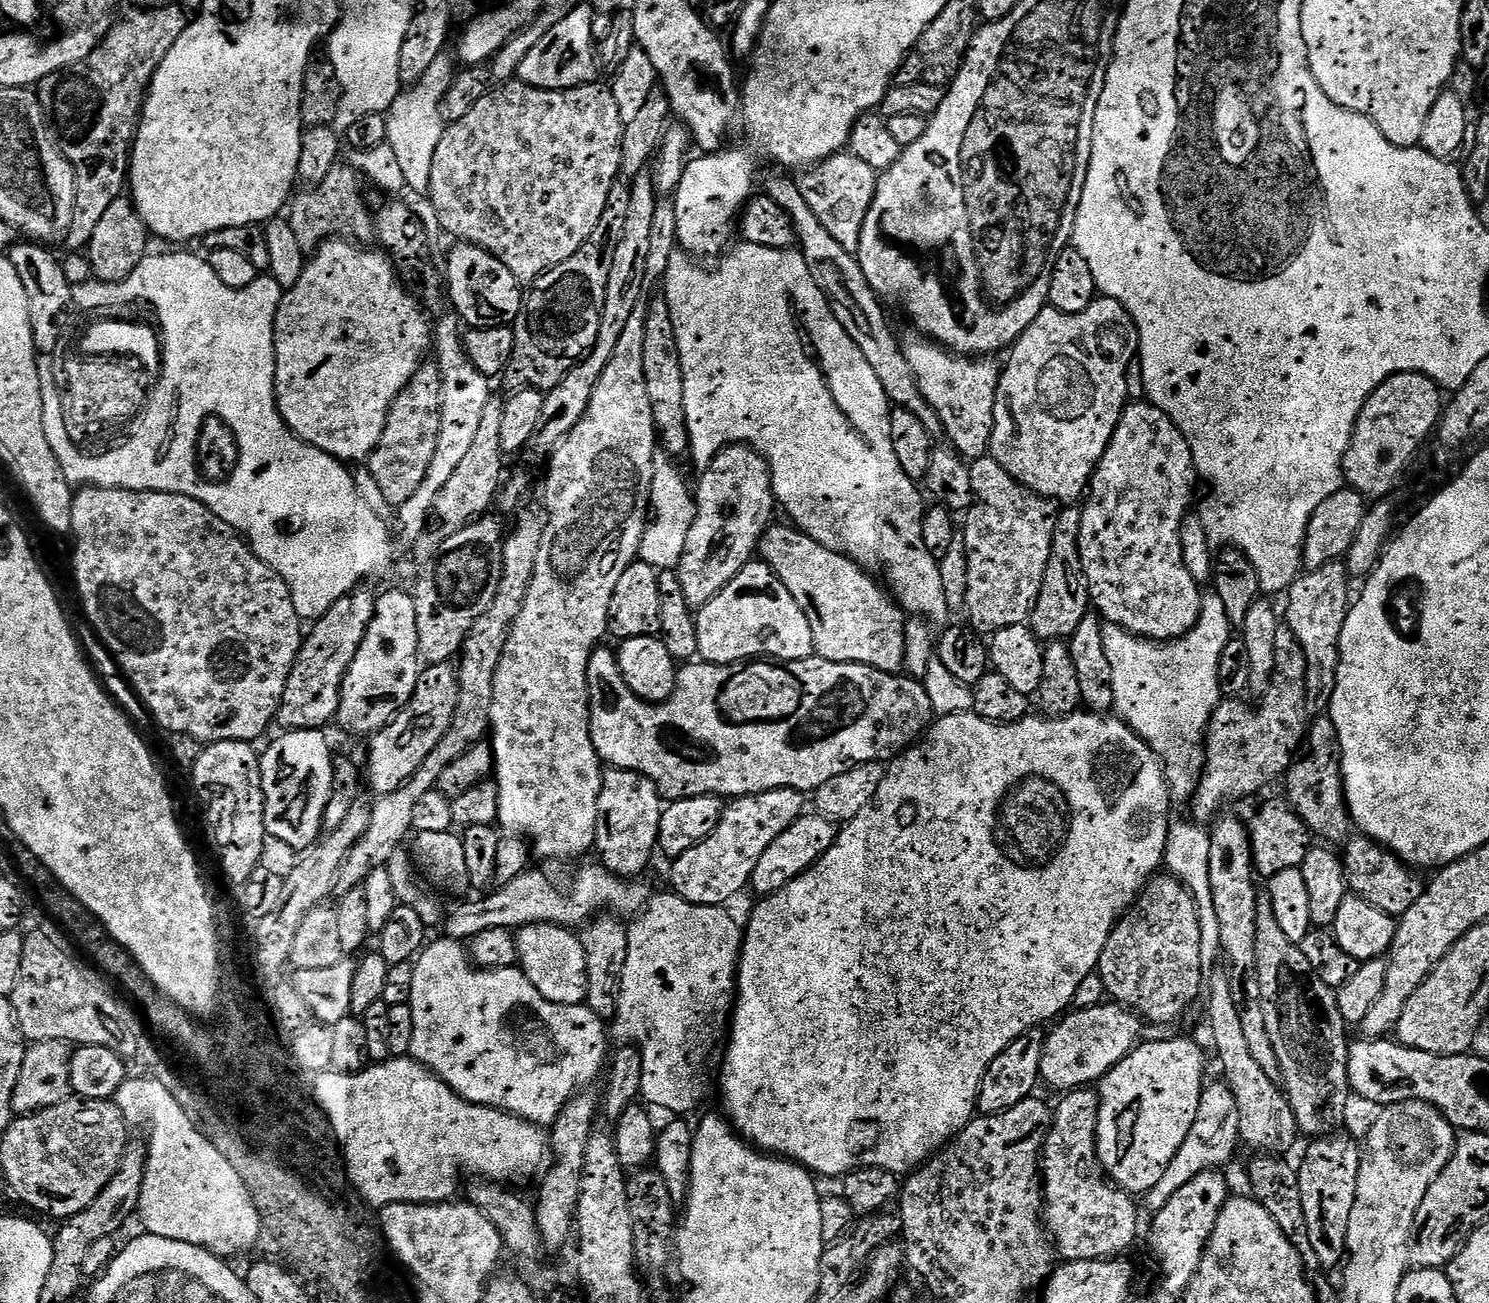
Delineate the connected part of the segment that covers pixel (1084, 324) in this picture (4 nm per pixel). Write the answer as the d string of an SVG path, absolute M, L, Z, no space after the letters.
M1101 295L1080 312L1059 312L1046 306L1011 345L996 391L990 455L1022 486L1050 501L1068 504L1064 506L1075 505L1072 503L1087 493L1092 474L1130 400L1128 328L1130 332L1130 317L1123 306Z

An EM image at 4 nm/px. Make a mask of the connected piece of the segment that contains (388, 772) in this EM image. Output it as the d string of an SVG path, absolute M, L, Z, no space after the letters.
M451 663L427 665L420 673L420 681L414 686L410 702L406 702L403 710L371 737L372 749L368 752L366 780L372 783L377 797L402 787L422 766L438 742L442 741L458 705L456 691L457 669Z

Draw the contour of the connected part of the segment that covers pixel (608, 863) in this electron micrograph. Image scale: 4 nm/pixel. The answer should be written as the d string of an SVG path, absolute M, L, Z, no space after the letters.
M609 767L598 798L598 826L595 851L600 851L599 863L615 876L636 878L652 860L660 839L660 819L664 813L662 797L656 784L640 772Z

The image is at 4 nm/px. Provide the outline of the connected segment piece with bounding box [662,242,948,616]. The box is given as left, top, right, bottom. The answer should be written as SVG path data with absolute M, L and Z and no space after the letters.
M740 242L740 245L732 253L730 252L719 261L721 264L713 272L707 272L706 269L691 264L696 262L689 259L687 255L672 254L669 255L662 272L662 281L664 280L662 298L668 303L674 338L682 362L684 417L688 423L689 441L716 440L717 449L727 448L729 444L747 444L749 448L756 449L768 461L775 503L785 508L789 518L792 519L789 521L795 527L801 529L810 538L814 538L822 546L850 557L854 563L859 564L869 573L884 572L885 578L892 583L891 591L899 607L905 613L917 612L920 616L942 615L948 608L948 600L944 597L948 585L942 578L940 564L924 535L926 505L924 506L924 500L916 489L917 481L906 475L898 462L898 454L894 454L890 401L878 374L874 374L869 362L863 357L862 350L840 325L839 318L833 312L833 305L824 290L811 276L800 250L772 249Z

